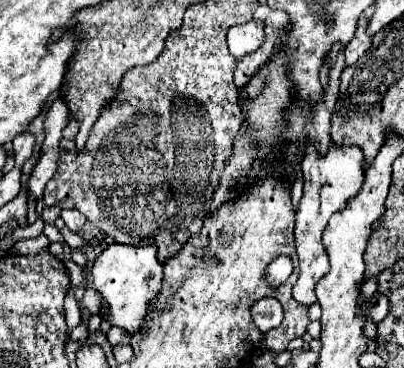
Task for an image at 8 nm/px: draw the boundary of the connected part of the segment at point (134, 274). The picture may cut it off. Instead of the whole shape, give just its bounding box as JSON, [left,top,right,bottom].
[92,243,162,335]

